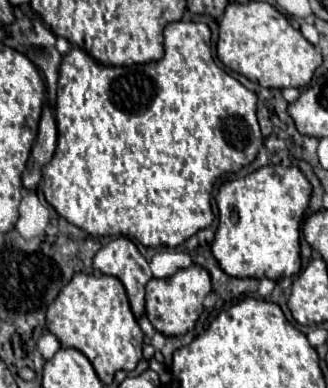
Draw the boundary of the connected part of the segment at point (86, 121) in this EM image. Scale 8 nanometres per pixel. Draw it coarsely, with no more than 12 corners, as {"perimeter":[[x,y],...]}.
{"perimeter":[[169,23],[59,69],[45,199],[177,247],[263,145],[257,95]]}

